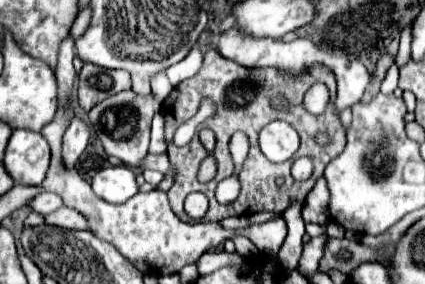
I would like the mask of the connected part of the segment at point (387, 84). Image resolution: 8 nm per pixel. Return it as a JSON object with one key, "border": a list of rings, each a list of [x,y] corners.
{"border":[[[393,64],[387,71],[386,77],[382,81],[380,91],[385,94],[390,94],[398,87],[399,69],[396,64]]]}

